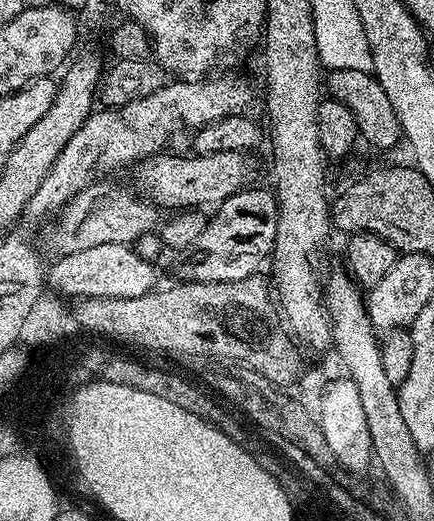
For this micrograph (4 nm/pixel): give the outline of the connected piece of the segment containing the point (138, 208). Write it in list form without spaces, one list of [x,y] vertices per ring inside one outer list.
[[[94,181],[69,200],[56,216],[57,228],[53,231],[53,247],[58,256],[77,250],[94,248],[95,245],[124,243],[136,244],[141,236],[158,226],[158,208],[140,194],[128,191],[117,183]]]

